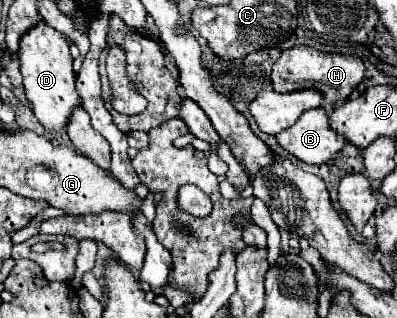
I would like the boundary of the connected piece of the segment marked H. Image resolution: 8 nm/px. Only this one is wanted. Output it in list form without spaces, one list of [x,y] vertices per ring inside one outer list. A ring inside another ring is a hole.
[[[298,45],[282,51],[282,55],[272,65],[272,87],[278,93],[290,93],[306,87],[316,87],[324,93],[326,103],[342,103],[364,79],[364,61],[358,55],[342,53],[324,53],[306,45]]]

